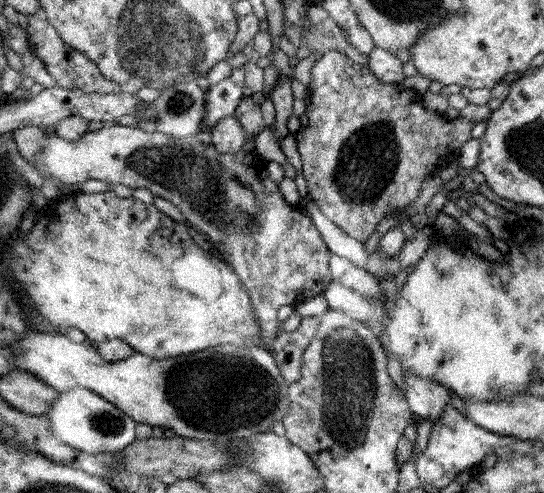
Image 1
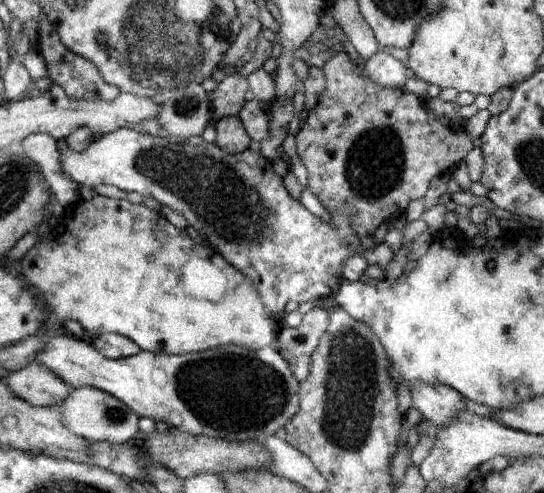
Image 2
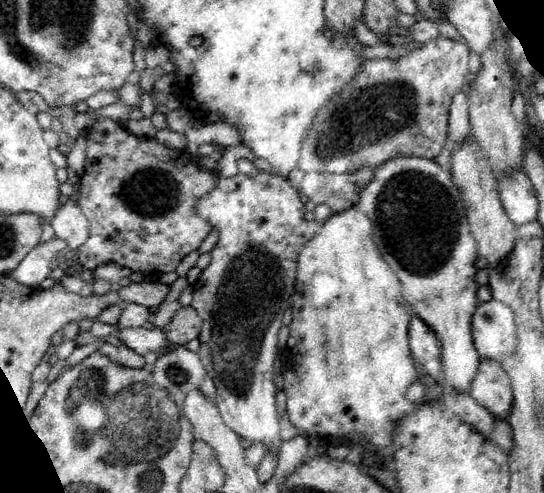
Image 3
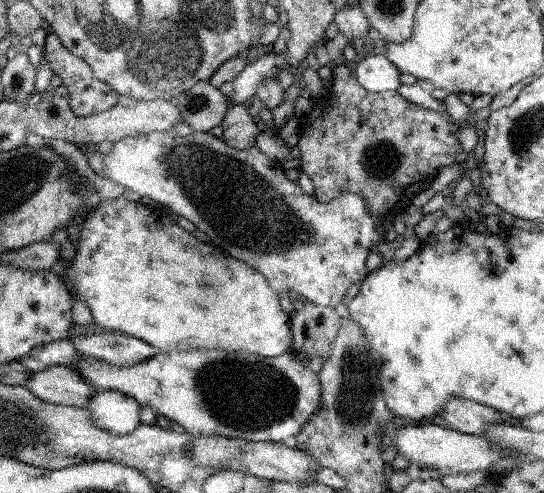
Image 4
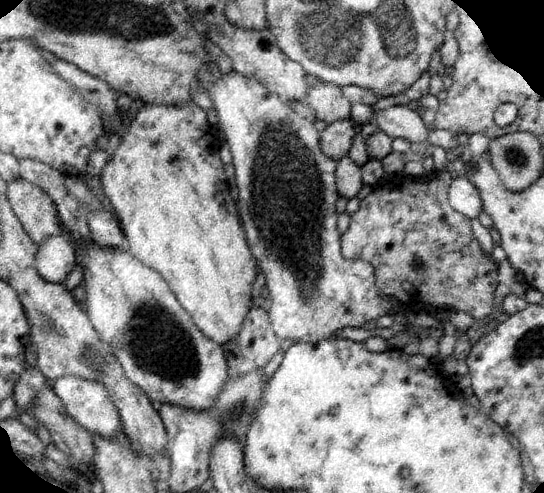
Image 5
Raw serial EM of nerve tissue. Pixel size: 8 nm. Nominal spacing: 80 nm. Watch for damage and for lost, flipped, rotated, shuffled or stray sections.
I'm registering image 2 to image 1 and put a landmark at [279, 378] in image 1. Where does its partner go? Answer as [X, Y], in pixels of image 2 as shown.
[281, 377]

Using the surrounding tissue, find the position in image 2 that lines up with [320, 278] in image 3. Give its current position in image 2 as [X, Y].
[219, 282]

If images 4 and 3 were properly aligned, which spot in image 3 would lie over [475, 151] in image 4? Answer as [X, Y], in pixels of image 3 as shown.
[93, 105]

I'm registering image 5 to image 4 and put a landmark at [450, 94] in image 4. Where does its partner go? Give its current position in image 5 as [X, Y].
[510, 262]

